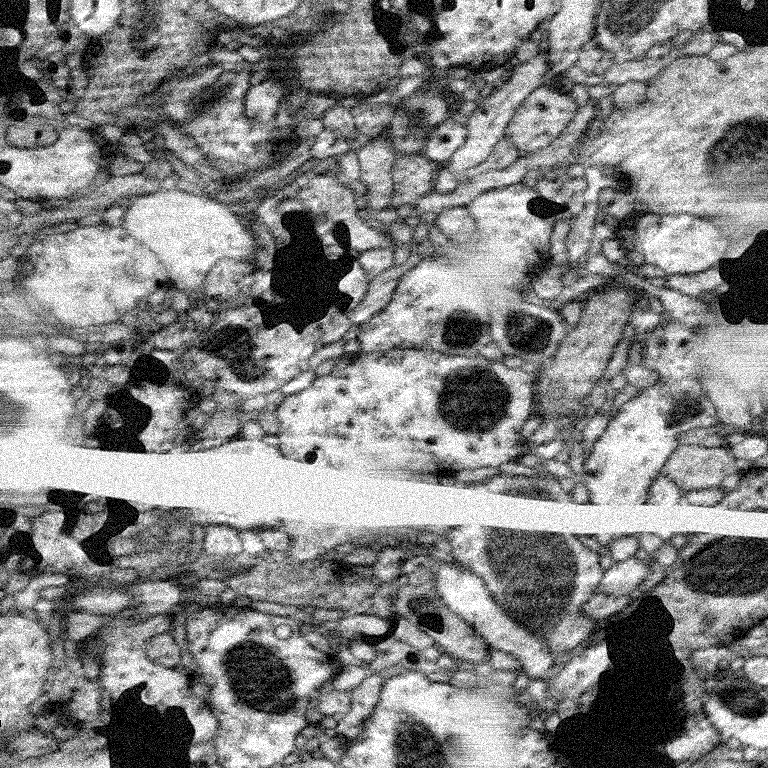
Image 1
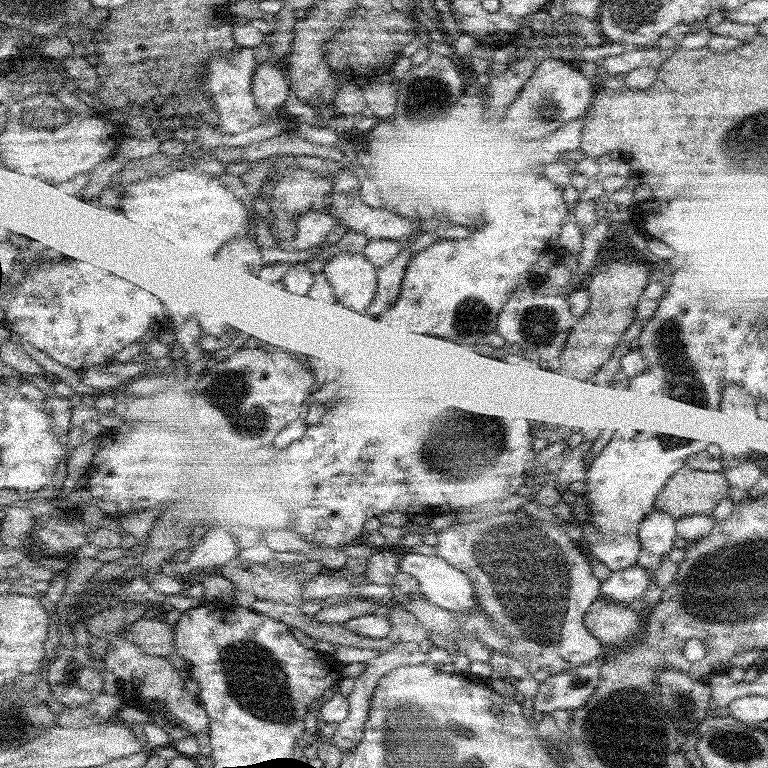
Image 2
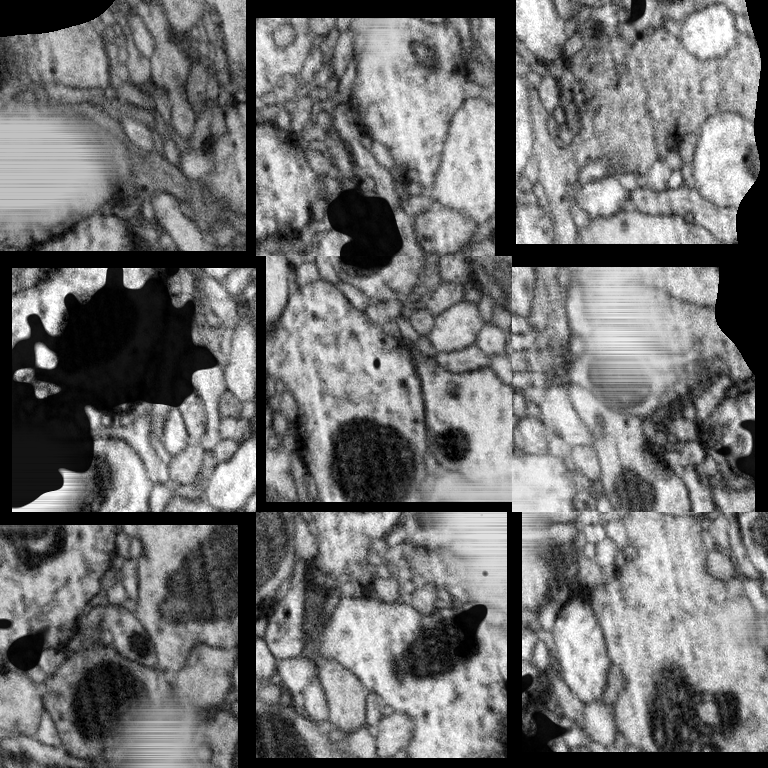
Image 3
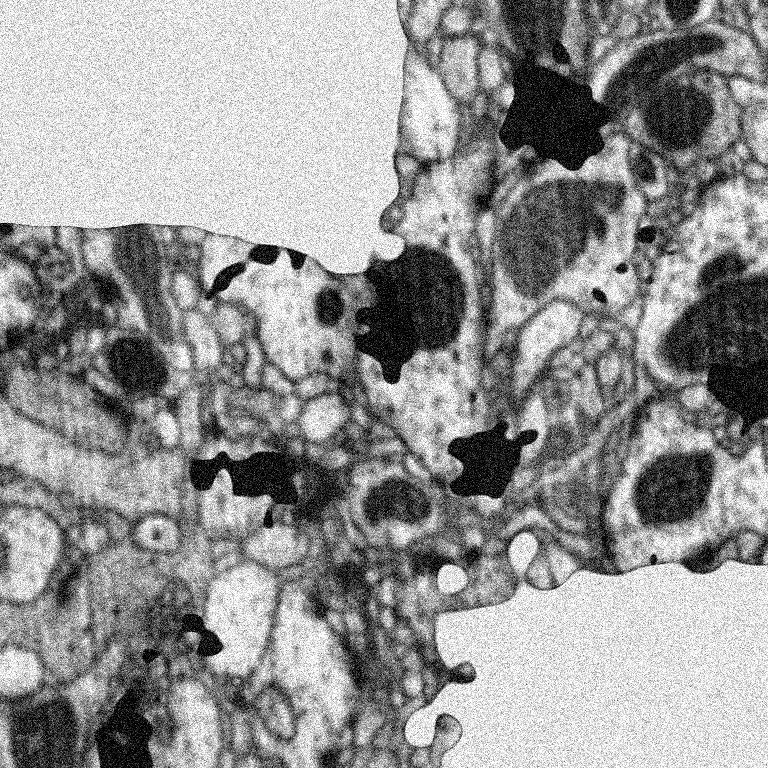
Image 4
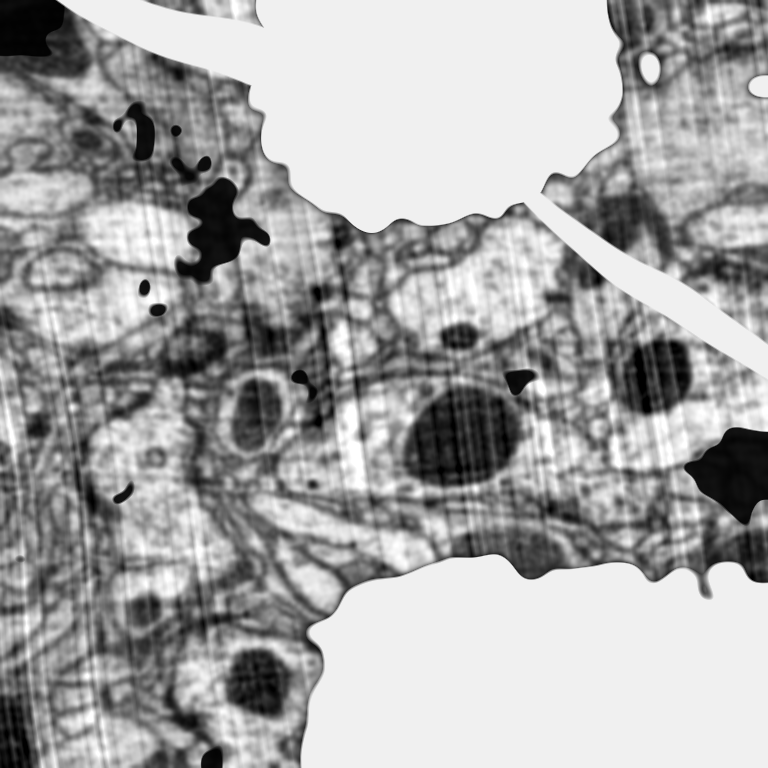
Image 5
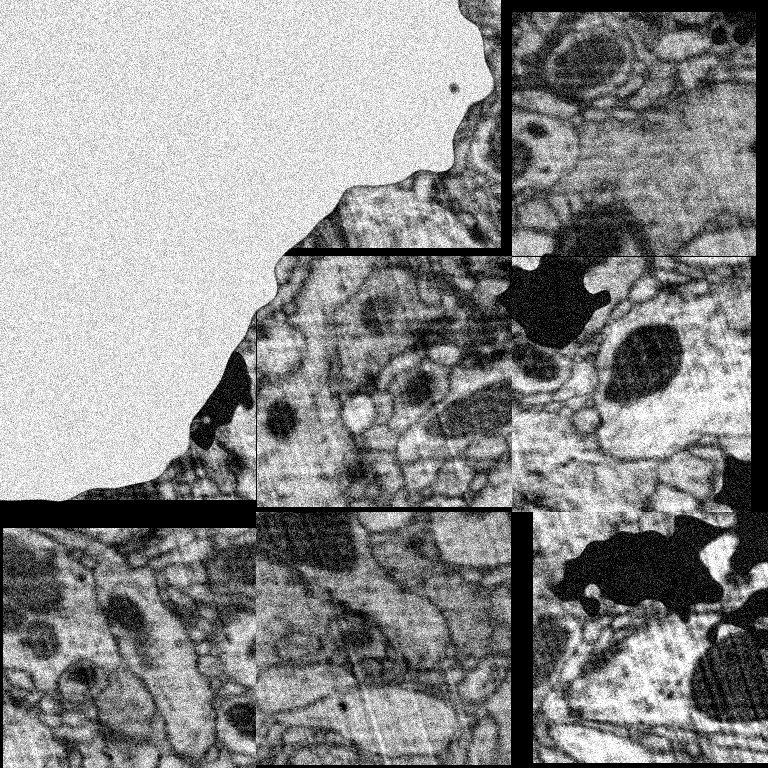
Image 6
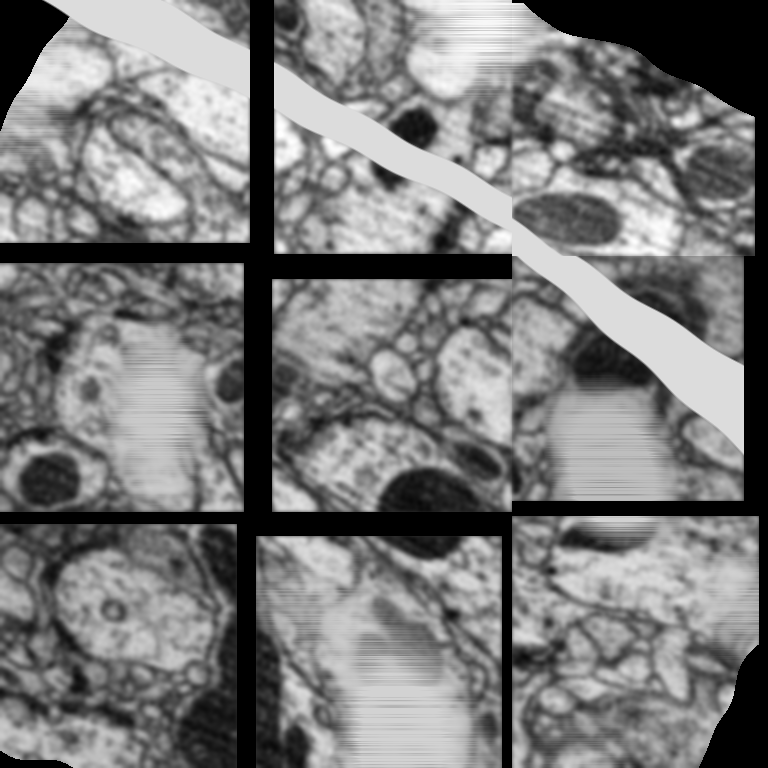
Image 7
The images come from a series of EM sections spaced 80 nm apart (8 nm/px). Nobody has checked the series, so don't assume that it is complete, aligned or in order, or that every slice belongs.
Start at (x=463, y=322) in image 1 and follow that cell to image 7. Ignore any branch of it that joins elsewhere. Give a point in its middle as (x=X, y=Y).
(x=516, y=356)

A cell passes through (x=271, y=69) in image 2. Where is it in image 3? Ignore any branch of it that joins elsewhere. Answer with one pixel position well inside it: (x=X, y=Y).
(x=604, y=199)

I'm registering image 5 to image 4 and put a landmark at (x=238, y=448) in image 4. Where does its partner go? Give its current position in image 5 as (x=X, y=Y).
(x=319, y=252)

